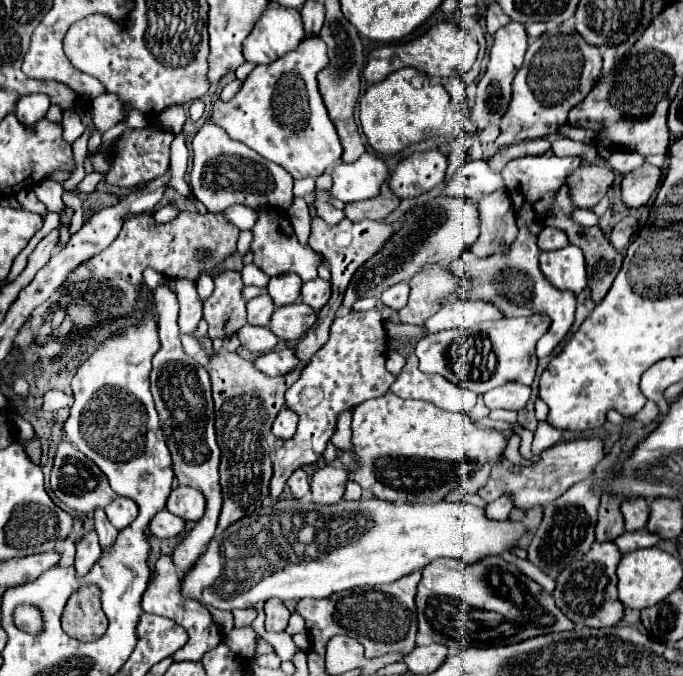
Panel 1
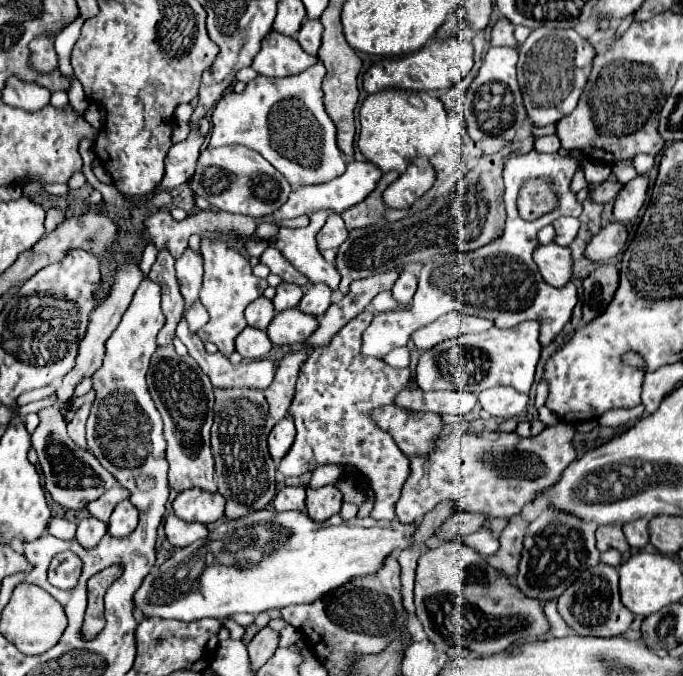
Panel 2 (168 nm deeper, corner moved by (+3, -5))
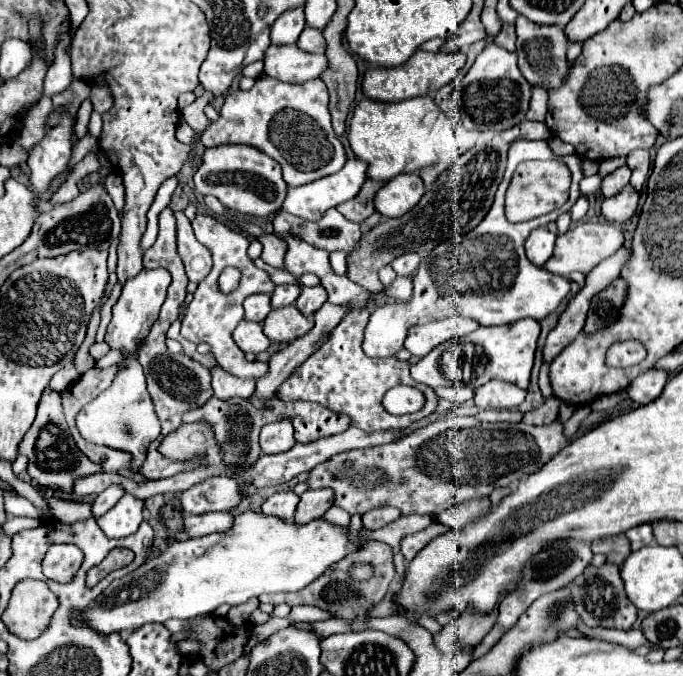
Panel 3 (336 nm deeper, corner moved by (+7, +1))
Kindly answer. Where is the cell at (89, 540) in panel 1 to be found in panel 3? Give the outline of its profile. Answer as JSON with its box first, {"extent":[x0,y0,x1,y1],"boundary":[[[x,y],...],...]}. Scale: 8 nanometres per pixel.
{"extent":[91,485,123,519],"boundary":[[[111,485],[111,487],[107,487],[103,493],[99,493],[97,497],[95,497],[95,501],[91,503],[91,513],[93,513],[93,517],[97,519],[97,517],[101,517],[103,513],[107,513],[115,503],[117,503],[117,499],[123,495],[123,489],[119,487],[119,485]]]}

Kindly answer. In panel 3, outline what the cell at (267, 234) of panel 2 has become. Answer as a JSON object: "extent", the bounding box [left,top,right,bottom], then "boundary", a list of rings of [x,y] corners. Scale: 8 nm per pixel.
{"extent":[273,209,361,251],"boundary":[[[329,209],[319,221],[303,221],[287,211],[277,211],[273,217],[273,229],[277,233],[301,237],[309,245],[325,251],[351,251],[361,237],[359,225],[347,221],[337,209]]]}

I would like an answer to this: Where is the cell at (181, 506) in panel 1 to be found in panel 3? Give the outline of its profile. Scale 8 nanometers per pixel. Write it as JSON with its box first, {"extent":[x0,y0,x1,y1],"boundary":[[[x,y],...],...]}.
{"extent":[179,477,241,513],"boundary":[[[209,477],[199,485],[185,489],[179,495],[179,505],[183,513],[211,513],[229,511],[241,501],[239,483],[233,477]]]}

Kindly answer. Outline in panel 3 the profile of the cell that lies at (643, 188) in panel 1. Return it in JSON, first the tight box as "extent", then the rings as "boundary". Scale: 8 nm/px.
{"extent":[601,185,639,223],"boundary":[[[625,185],[615,197],[603,199],[601,203],[601,213],[607,221],[615,221],[615,223],[623,223],[629,217],[633,217],[635,209],[637,209],[637,201],[639,201],[639,193],[635,191],[633,185]]]}

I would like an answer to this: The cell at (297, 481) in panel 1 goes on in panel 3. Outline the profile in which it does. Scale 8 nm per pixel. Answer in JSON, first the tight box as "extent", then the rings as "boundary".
{"extent":[261,491,299,519],"boundary":[[[277,491],[275,495],[271,495],[261,511],[265,515],[275,515],[275,517],[281,517],[281,519],[293,519],[295,515],[295,509],[297,509],[297,503],[299,503],[299,497],[293,493],[293,491]]]}

